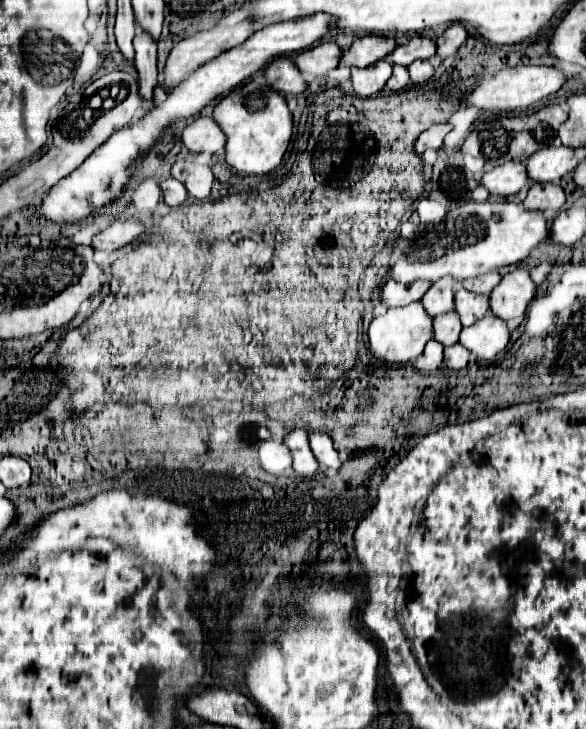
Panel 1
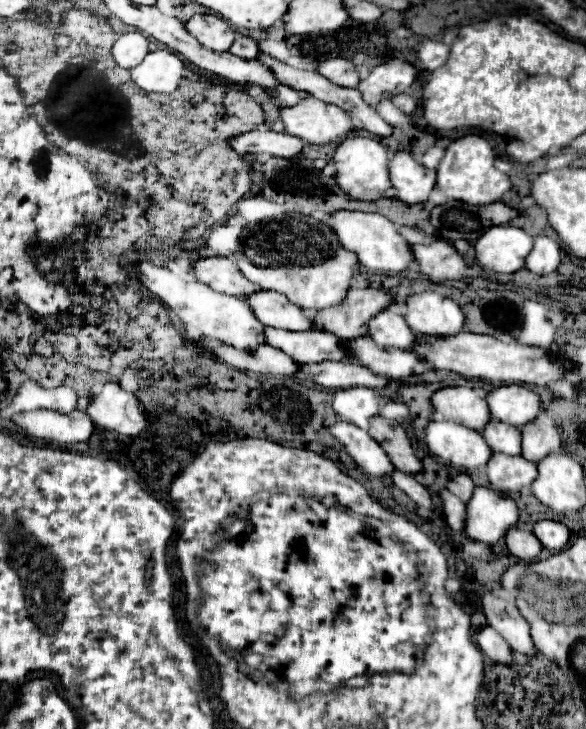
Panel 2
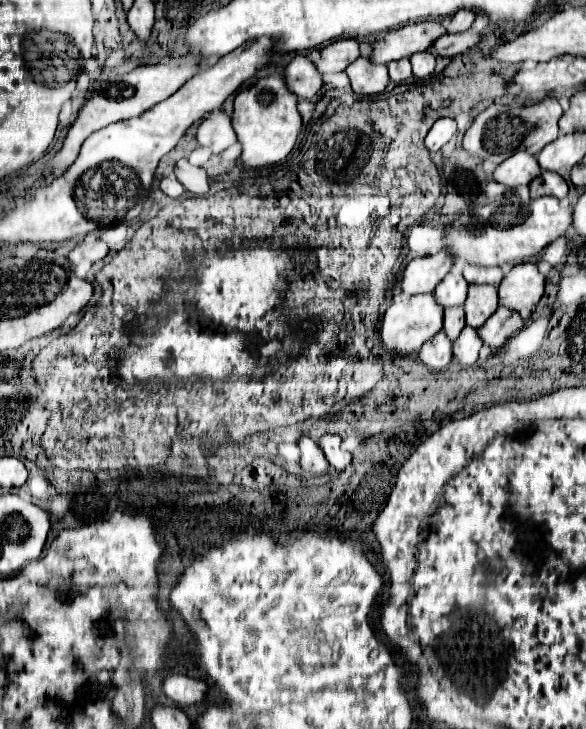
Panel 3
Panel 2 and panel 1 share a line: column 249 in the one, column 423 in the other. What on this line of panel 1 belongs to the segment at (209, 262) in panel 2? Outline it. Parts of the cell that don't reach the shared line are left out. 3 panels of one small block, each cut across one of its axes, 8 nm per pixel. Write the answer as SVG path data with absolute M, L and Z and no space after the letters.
M388 280L382 288L382 294L380 298L390 306L404 306L404 304L410 304L410 302L416 302L424 296L424 292L428 292L428 288L432 286L432 282L426 282L426 280L416 280L412 284L400 284L396 280Z

